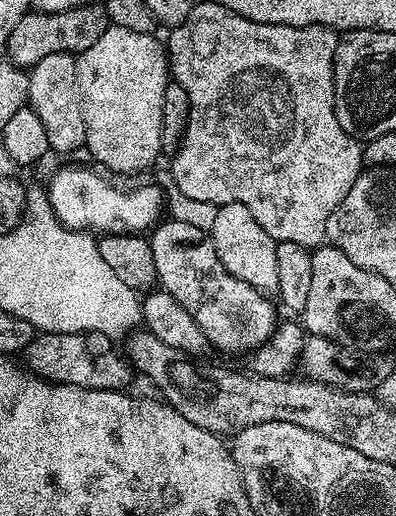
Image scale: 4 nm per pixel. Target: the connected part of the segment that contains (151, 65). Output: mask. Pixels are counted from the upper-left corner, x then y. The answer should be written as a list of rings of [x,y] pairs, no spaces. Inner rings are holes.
[[[109,25],[102,36],[98,36],[97,42],[91,48],[86,48],[82,53],[76,55],[76,79],[80,89],[80,107],[84,110],[84,127],[86,136],[84,146],[89,150],[102,165],[108,170],[113,170],[116,174],[132,174],[135,170],[144,170],[156,157],[161,157],[160,141],[162,140],[162,96],[166,96],[166,88],[170,81],[170,67],[168,65],[168,55],[163,41],[159,42],[156,34],[143,34],[142,32],[130,32],[126,28],[118,28]]]

